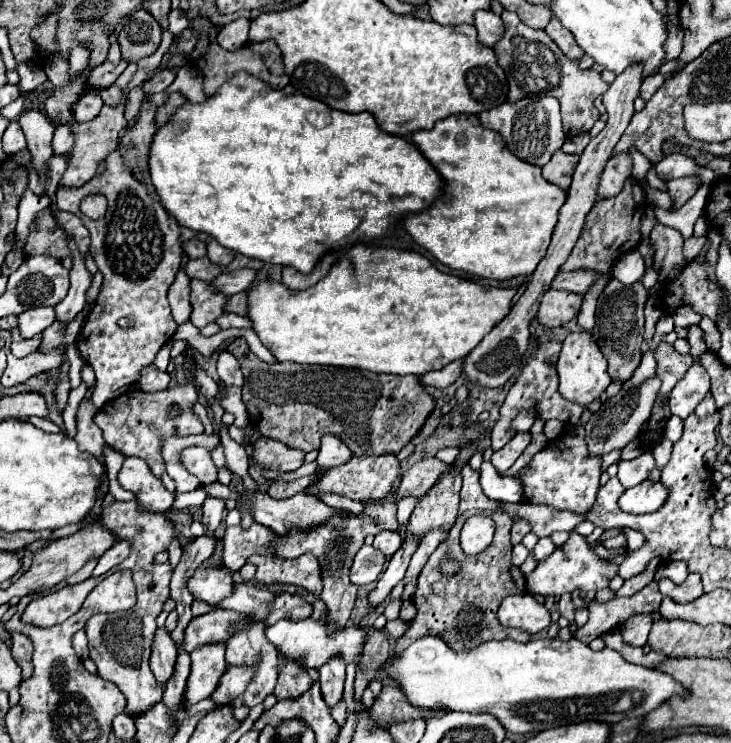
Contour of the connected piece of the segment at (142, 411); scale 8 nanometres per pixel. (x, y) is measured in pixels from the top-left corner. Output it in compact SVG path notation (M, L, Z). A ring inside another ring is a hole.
M180 384L158 392L144 392L144 390L130 390L112 402L104 404L94 422L104 432L106 444L110 444L114 450L120 450L124 456L140 456L148 462L150 470L154 470L154 476L164 474L164 458L162 458L162 444L168 436L190 436L190 434L202 434L204 426L200 418L194 414L194 404L198 402L198 388L194 384ZM168 406L180 406L182 414L178 418L168 418L166 408Z

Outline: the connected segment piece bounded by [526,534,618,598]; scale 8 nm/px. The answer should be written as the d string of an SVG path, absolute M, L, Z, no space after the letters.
M570 534L568 542L558 546L552 556L548 560L544 560L542 564L538 564L534 568L534 572L528 574L528 588L534 594L542 594L542 596L554 596L560 598L566 592L590 592L590 590L602 590L610 584L610 580L618 574L618 564L608 562L604 558L600 558L594 550L594 546L586 540L586 536L580 534Z

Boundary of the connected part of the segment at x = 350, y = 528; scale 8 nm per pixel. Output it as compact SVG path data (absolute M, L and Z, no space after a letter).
M394 502L368 504L362 514L354 514L352 518L350 516L330 518L324 526L318 526L316 530L312 530L308 534L302 534L302 532L286 534L284 542L280 542L280 546L276 546L276 554L282 556L282 558L302 556L306 552L318 558L318 562L322 566L322 582L324 582L324 590L322 590L320 598L328 606L328 628L332 632L344 628L344 624L350 618L354 600L356 600L356 586L348 578L348 570L352 566L352 558L360 550L360 546L364 544L364 538L368 534L378 534L384 528L386 530L396 530L398 528L398 522L396 522L396 504Z

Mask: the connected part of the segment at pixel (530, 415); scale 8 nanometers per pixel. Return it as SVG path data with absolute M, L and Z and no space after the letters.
M536 410L518 412L518 416L512 420L512 430L514 432L528 432L534 422L536 422Z

